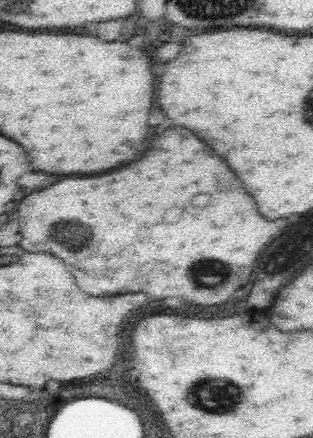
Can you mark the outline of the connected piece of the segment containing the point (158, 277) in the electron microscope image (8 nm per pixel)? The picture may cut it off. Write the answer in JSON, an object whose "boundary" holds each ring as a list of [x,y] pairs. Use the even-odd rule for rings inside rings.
{"boundary":[[[171,127],[163,135],[157,135],[145,151],[145,157],[139,157],[137,165],[133,163],[99,177],[63,179],[39,193],[27,195],[17,207],[17,219],[21,227],[19,247],[29,253],[51,253],[63,259],[79,289],[93,297],[143,291],[155,299],[183,297],[195,305],[229,301],[235,289],[249,283],[259,253],[289,225],[289,219],[265,221],[257,213],[253,199],[243,191],[235,173],[213,149],[185,127]],[[197,193],[211,195],[211,203],[205,209],[191,205],[191,197]],[[79,229],[87,233],[85,239],[75,239],[75,243],[71,243],[71,237],[81,233]]]}

